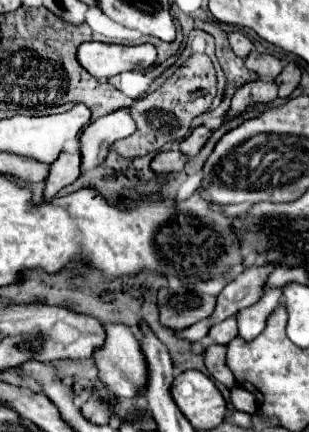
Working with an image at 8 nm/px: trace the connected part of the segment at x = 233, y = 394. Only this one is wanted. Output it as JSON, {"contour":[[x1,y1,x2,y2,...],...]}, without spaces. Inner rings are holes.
{"contour":[[234,386,230,390,230,402,236,410,242,410,242,412,248,412,248,414,254,414,254,410,257,408,257,402,255,396,252,396,248,390,240,388,240,386]]}

